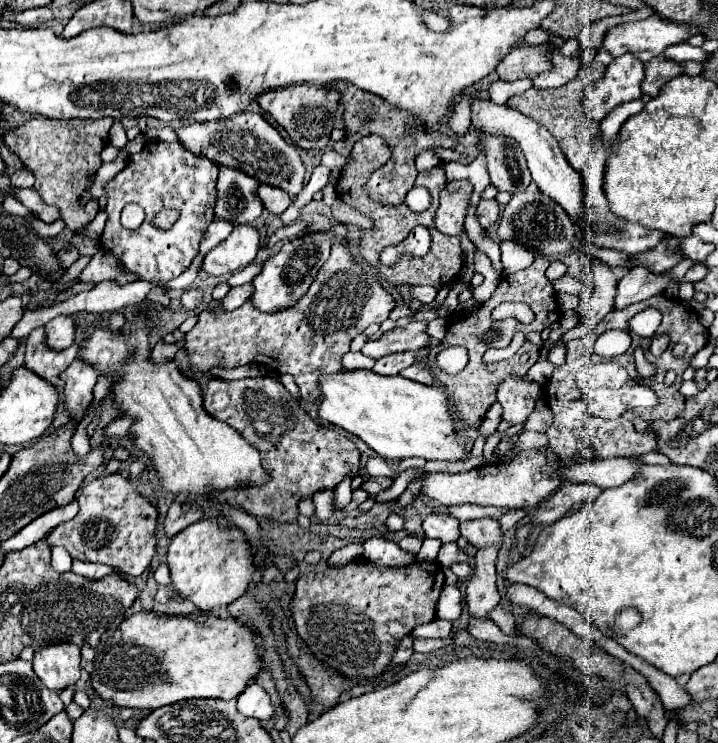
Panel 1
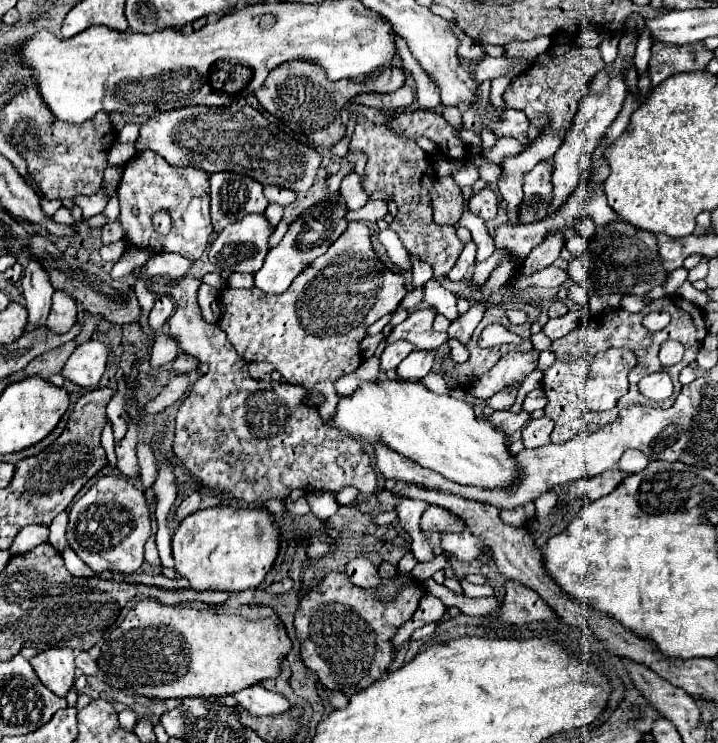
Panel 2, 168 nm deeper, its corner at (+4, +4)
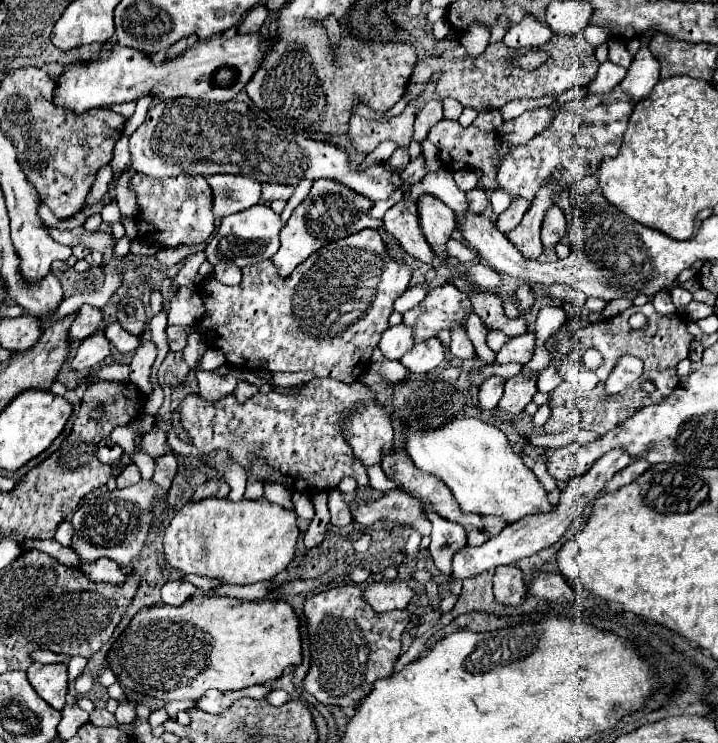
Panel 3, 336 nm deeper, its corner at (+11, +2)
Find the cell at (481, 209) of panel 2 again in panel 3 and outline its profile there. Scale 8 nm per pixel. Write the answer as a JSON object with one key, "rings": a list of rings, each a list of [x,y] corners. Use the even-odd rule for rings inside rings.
{"rings":[[[473,188],[473,190],[465,192],[465,196],[467,196],[469,210],[473,210],[473,212],[477,212],[477,214],[485,212],[485,208],[487,208],[489,200],[487,200],[487,194],[485,194],[485,190],[483,190],[483,188]]]}

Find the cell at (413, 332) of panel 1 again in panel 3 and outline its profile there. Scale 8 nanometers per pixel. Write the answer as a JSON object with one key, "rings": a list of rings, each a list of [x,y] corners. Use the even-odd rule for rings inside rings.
{"rings":[[[445,282],[431,288],[419,306],[403,314],[403,324],[415,332],[415,342],[429,340],[441,330],[453,330],[455,326],[467,328],[467,316],[473,312],[469,296],[461,294],[453,284]]]}

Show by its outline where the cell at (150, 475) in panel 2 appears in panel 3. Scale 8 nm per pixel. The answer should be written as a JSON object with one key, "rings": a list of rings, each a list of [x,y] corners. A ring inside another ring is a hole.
{"rings":[[[151,430],[149,434],[145,434],[143,442],[141,442],[141,450],[145,454],[151,454],[153,458],[159,458],[167,452],[173,452],[173,448],[167,442],[167,434],[163,430]]]}

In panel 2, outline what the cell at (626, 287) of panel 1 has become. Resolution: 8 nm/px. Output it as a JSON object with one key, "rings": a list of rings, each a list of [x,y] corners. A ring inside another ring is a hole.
{"rings":[[[676,268],[674,272],[670,272],[668,278],[666,278],[666,282],[662,284],[664,292],[666,292],[668,296],[670,296],[670,294],[676,294],[676,290],[684,284],[686,276],[688,276],[688,270],[686,270],[686,268]]]}

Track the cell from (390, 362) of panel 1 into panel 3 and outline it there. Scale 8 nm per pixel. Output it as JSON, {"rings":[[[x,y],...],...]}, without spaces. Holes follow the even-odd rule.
{"rings":[[[399,324],[399,326],[391,326],[391,328],[387,328],[383,332],[379,348],[385,354],[385,358],[399,360],[413,344],[415,344],[413,330],[409,326],[405,326],[405,324]]]}

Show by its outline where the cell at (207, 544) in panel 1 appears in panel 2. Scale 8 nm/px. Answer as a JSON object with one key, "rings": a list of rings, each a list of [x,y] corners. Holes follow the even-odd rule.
{"rings":[[[214,506],[184,518],[172,536],[176,576],[186,578],[196,592],[242,592],[258,588],[278,554],[278,530],[262,508]]]}

